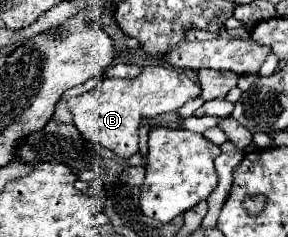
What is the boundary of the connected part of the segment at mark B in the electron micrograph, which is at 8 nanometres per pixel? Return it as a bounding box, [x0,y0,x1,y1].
[67,66,201,158]

